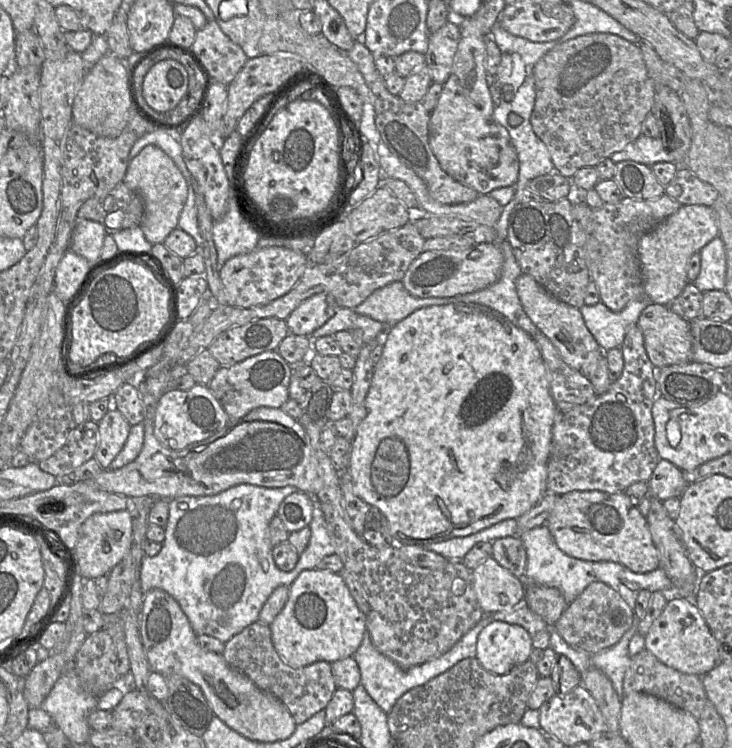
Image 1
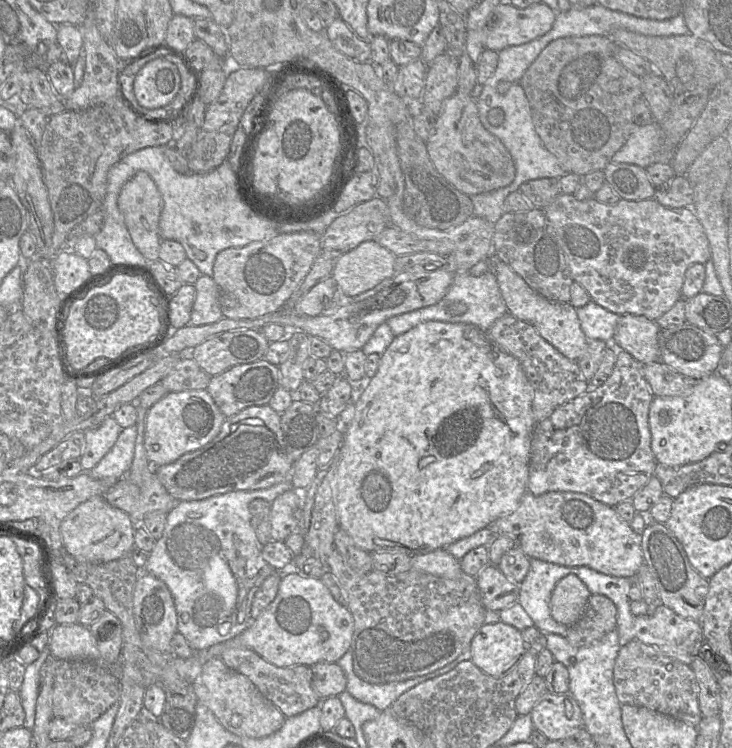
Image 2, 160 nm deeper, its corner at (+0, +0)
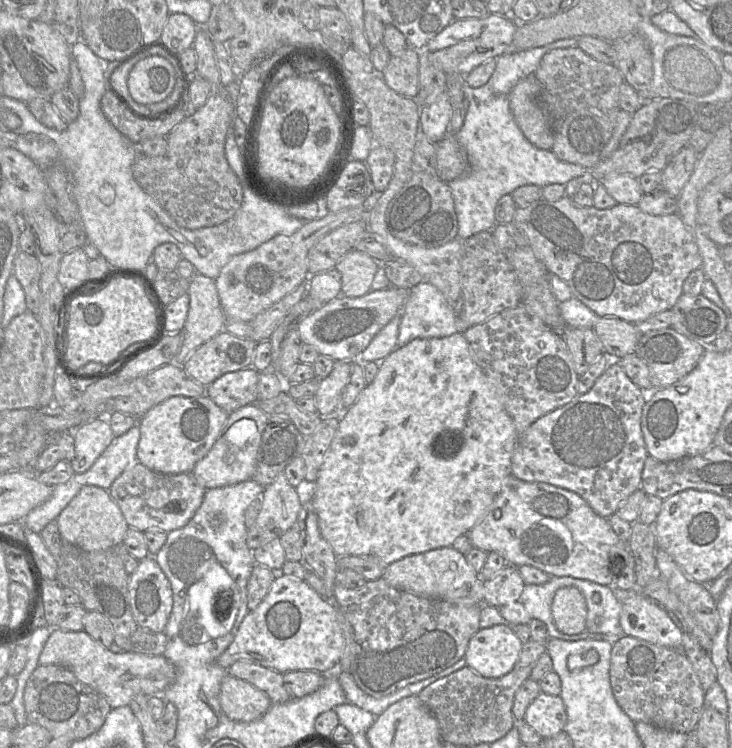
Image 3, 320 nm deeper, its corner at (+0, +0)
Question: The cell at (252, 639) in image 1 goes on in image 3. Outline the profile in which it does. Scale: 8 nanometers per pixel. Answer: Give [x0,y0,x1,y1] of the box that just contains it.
[228,660,292,704]

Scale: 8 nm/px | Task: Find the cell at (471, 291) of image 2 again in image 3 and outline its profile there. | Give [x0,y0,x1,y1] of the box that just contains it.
[397,282,459,347]

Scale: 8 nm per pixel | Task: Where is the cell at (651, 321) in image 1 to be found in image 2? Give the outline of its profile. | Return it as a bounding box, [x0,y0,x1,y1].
[610,315,660,364]

